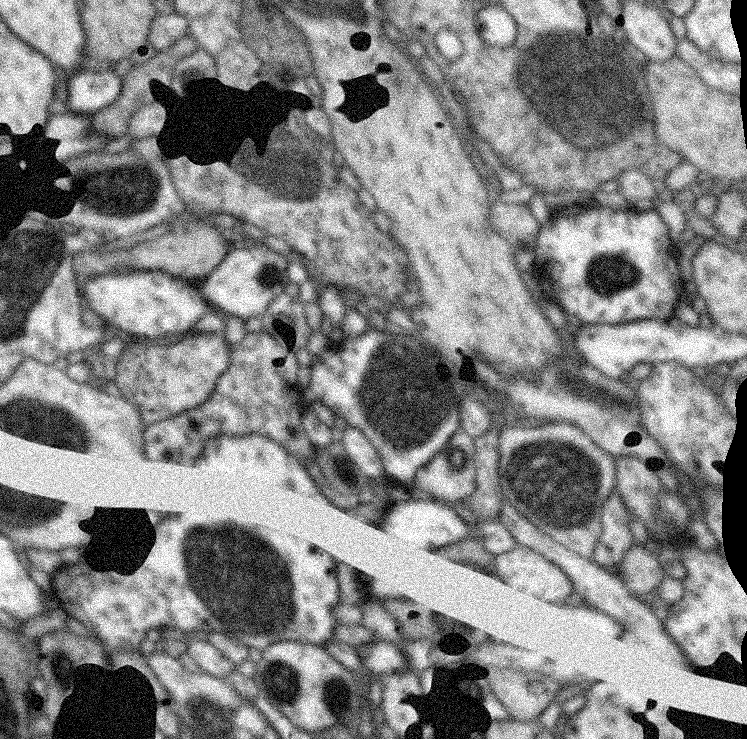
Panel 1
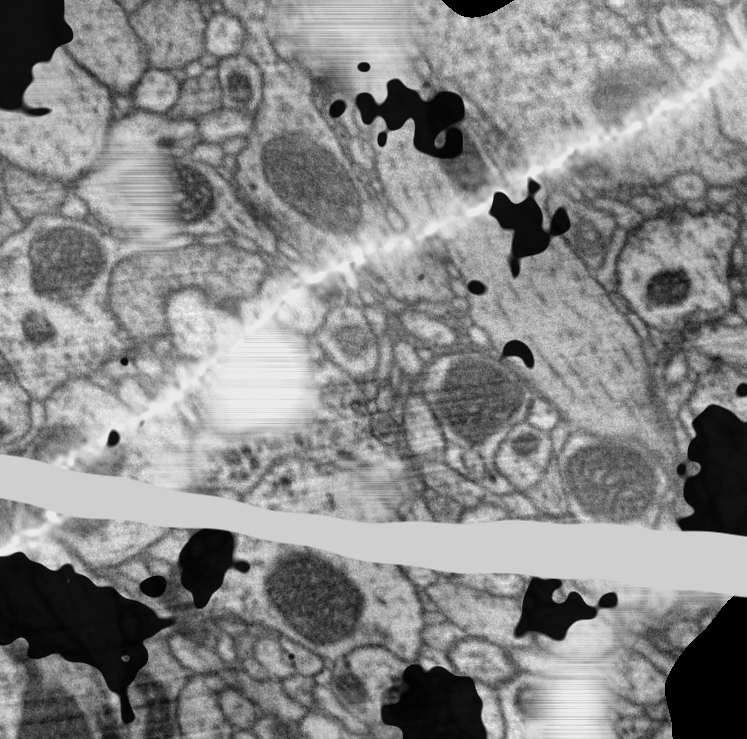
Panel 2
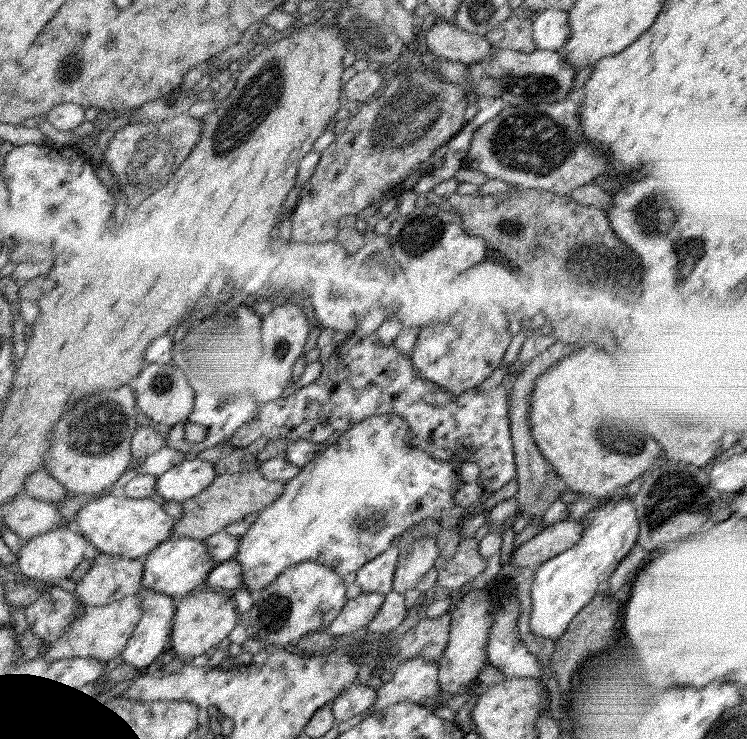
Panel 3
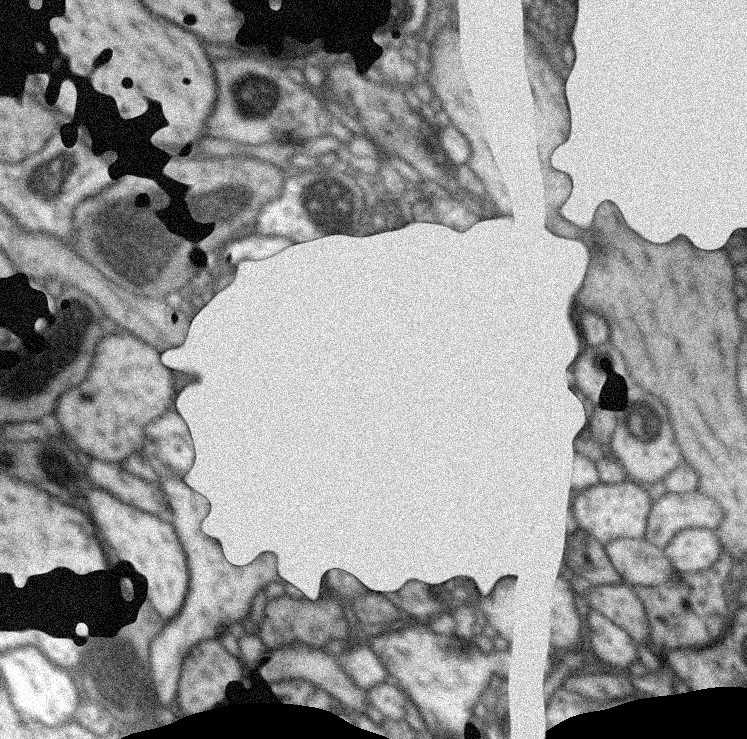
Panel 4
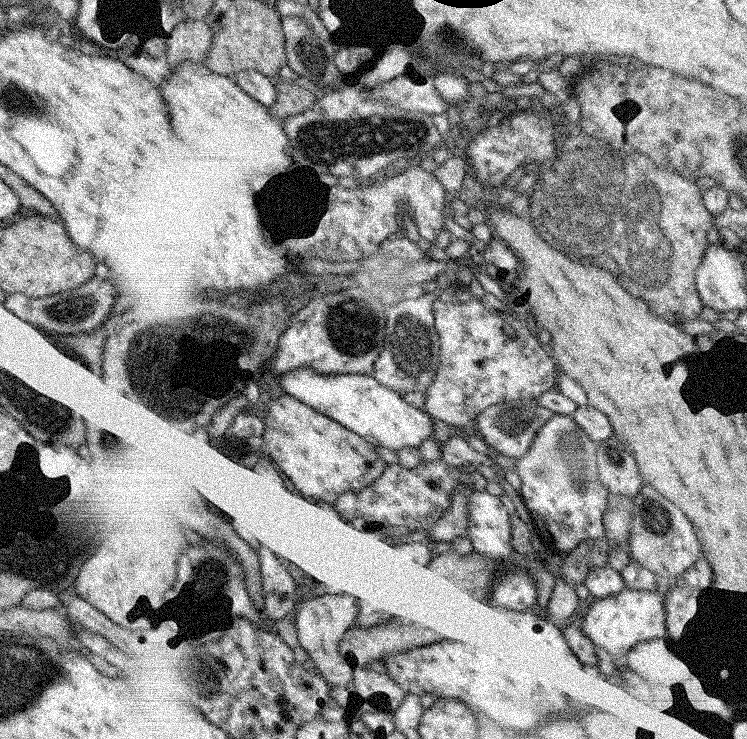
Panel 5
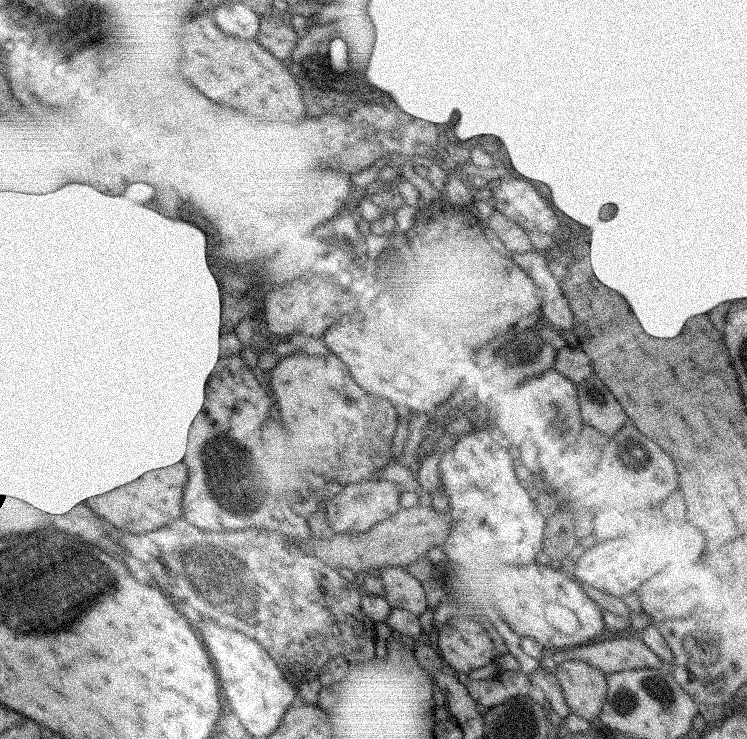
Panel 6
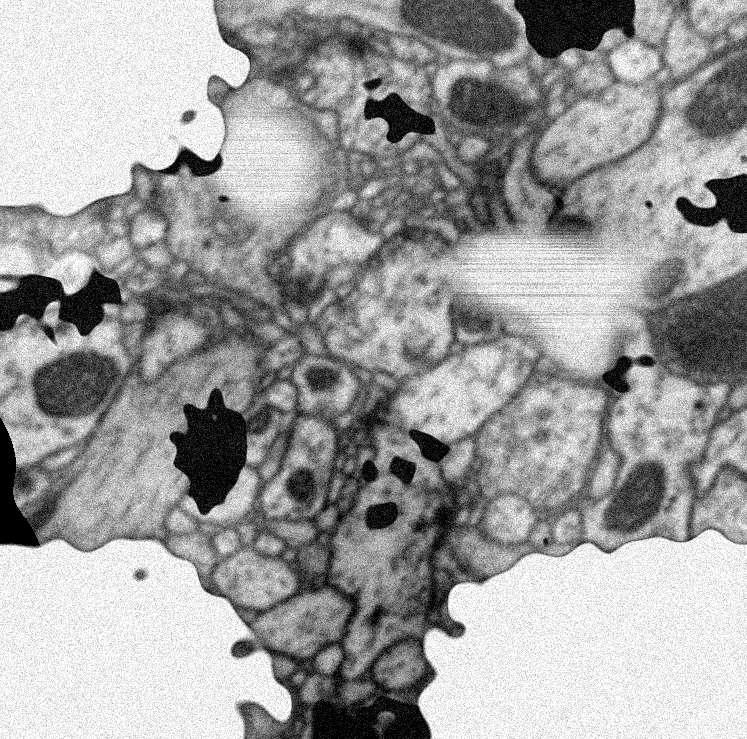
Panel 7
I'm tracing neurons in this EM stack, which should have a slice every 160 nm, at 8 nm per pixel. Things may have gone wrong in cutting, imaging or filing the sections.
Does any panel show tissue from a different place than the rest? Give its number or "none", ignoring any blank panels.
none

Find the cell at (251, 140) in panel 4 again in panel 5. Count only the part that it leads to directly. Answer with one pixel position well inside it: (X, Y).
(338, 225)

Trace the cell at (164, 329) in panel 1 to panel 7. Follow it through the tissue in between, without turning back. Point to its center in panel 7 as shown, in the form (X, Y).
(378, 555)

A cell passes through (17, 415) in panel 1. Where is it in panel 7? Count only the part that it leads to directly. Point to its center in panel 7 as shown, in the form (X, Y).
(741, 521)

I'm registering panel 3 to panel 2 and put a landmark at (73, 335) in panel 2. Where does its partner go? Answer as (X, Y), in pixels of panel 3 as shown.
(636, 296)

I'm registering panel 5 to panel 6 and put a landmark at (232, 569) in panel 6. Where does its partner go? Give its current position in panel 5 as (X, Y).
(206, 672)

